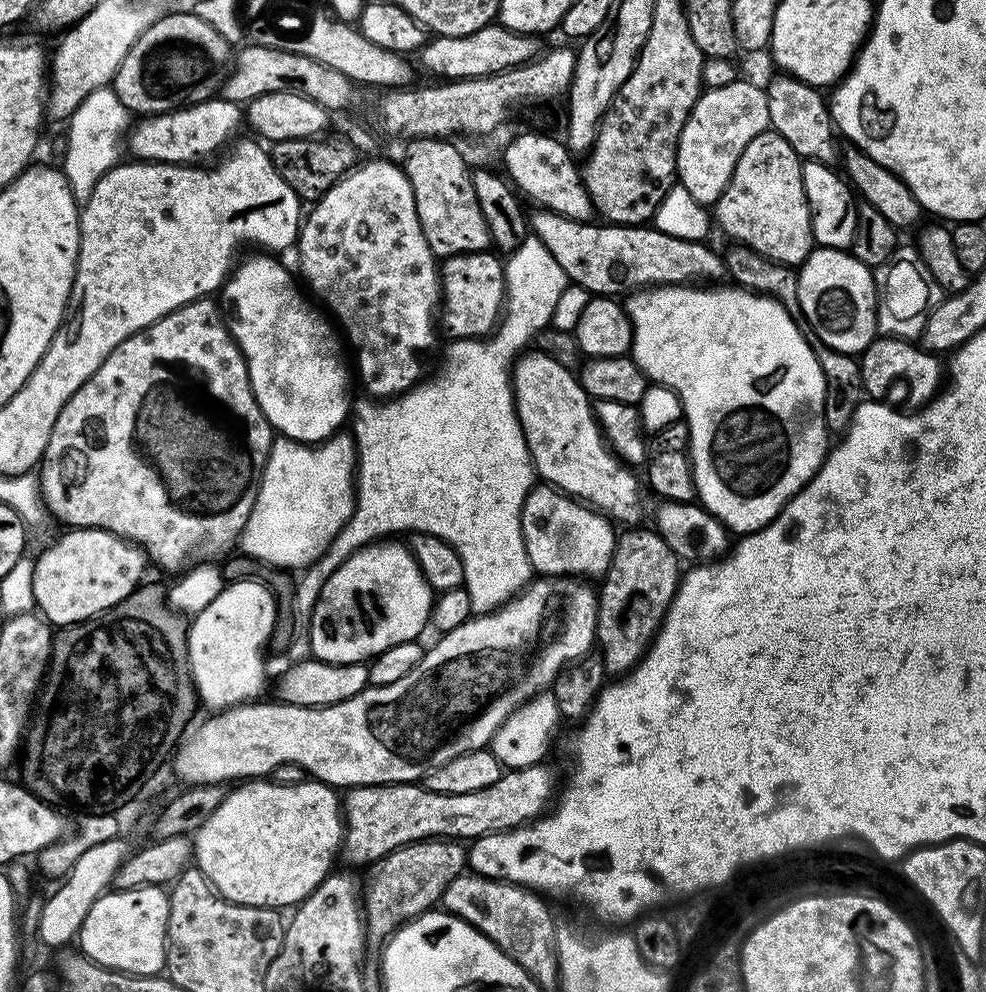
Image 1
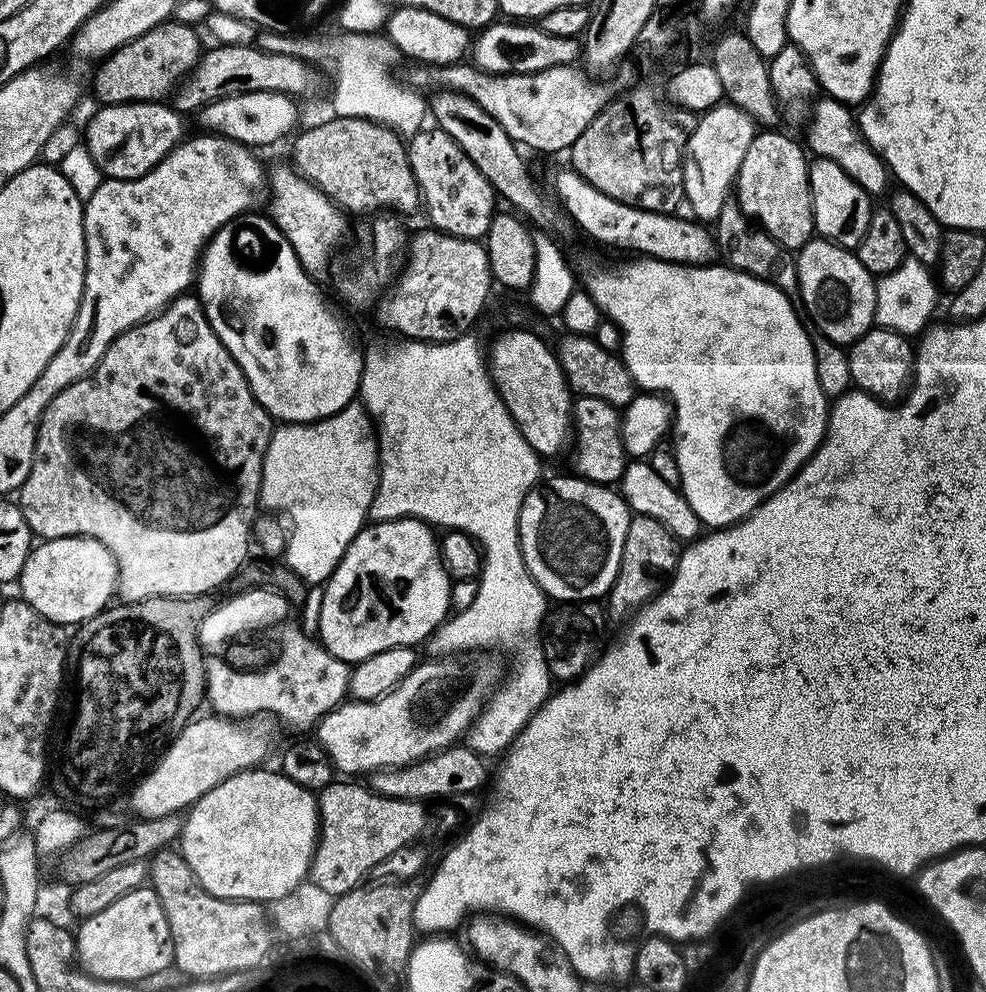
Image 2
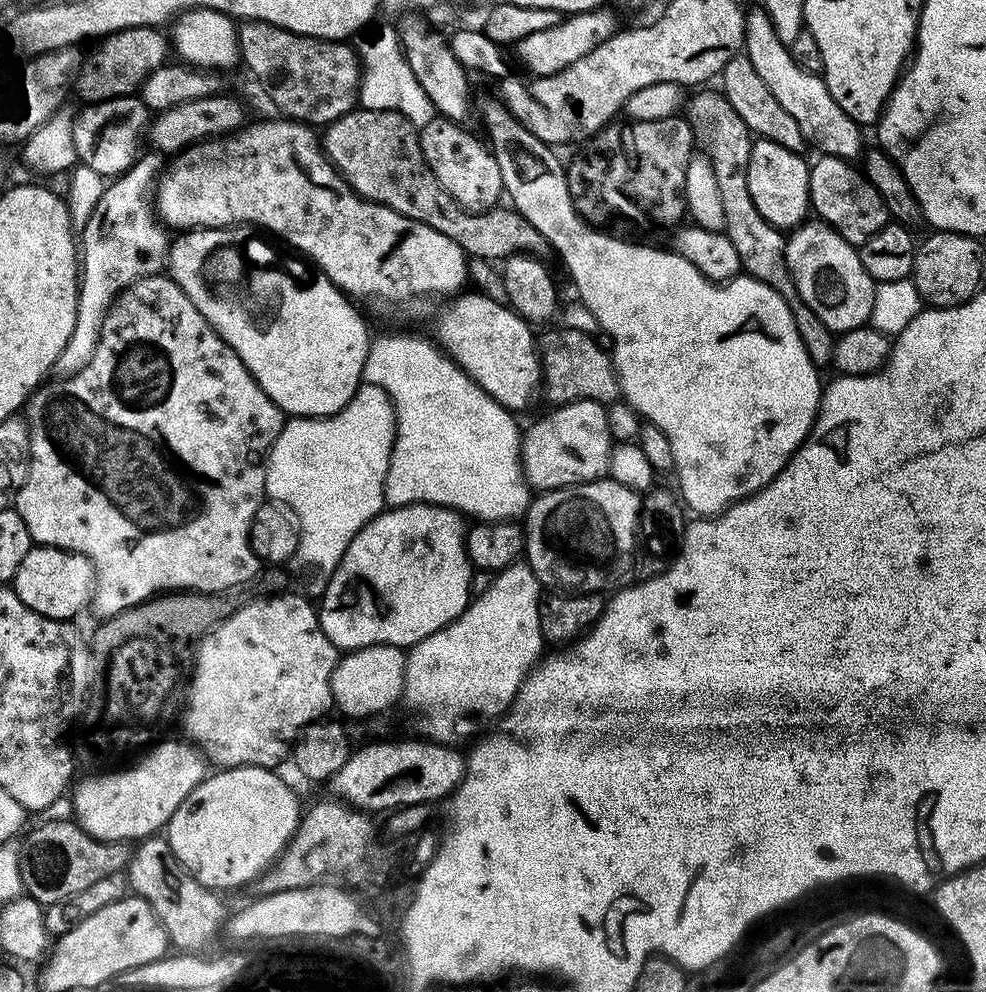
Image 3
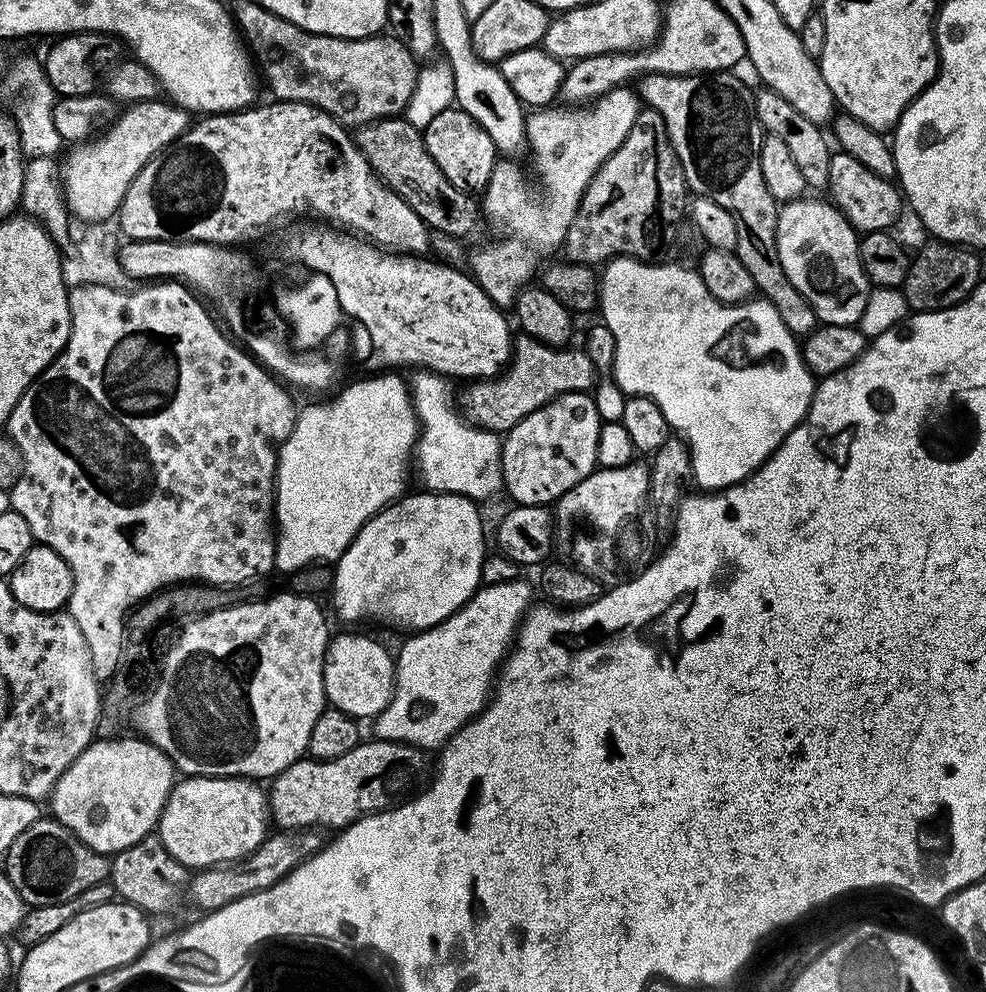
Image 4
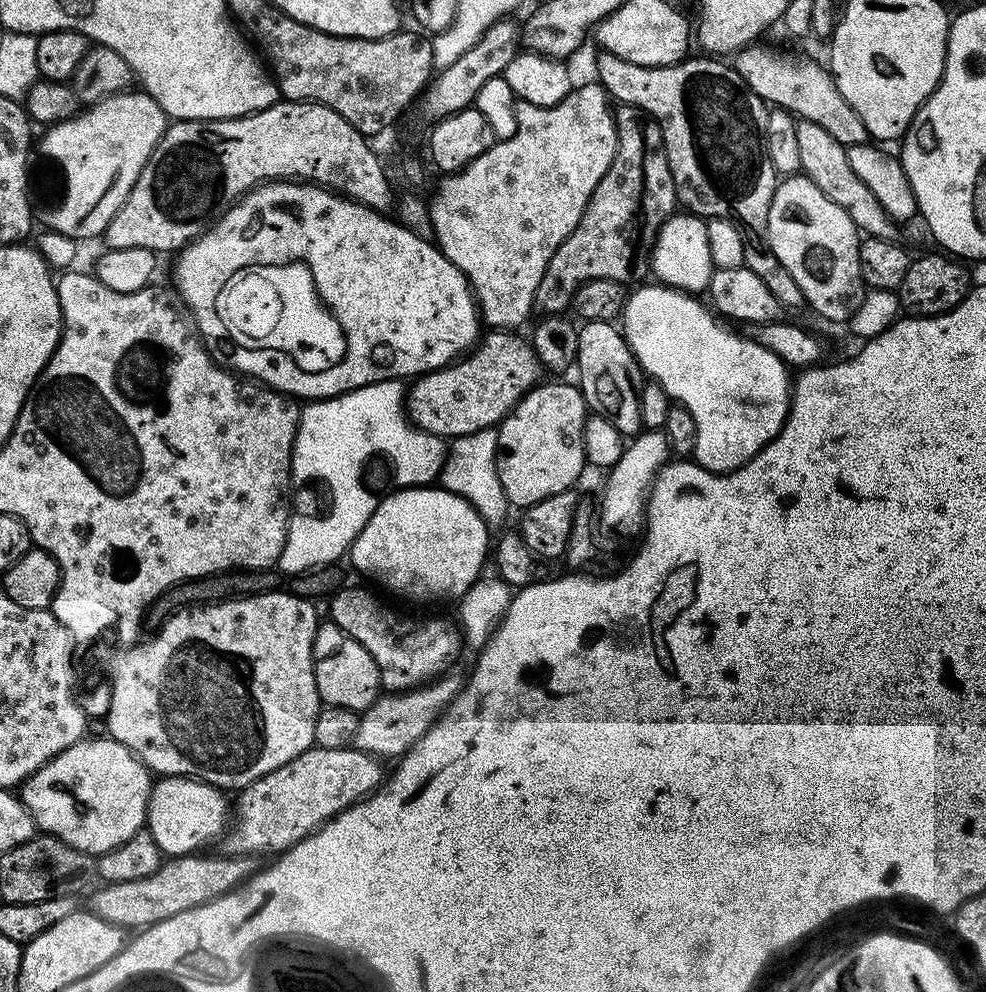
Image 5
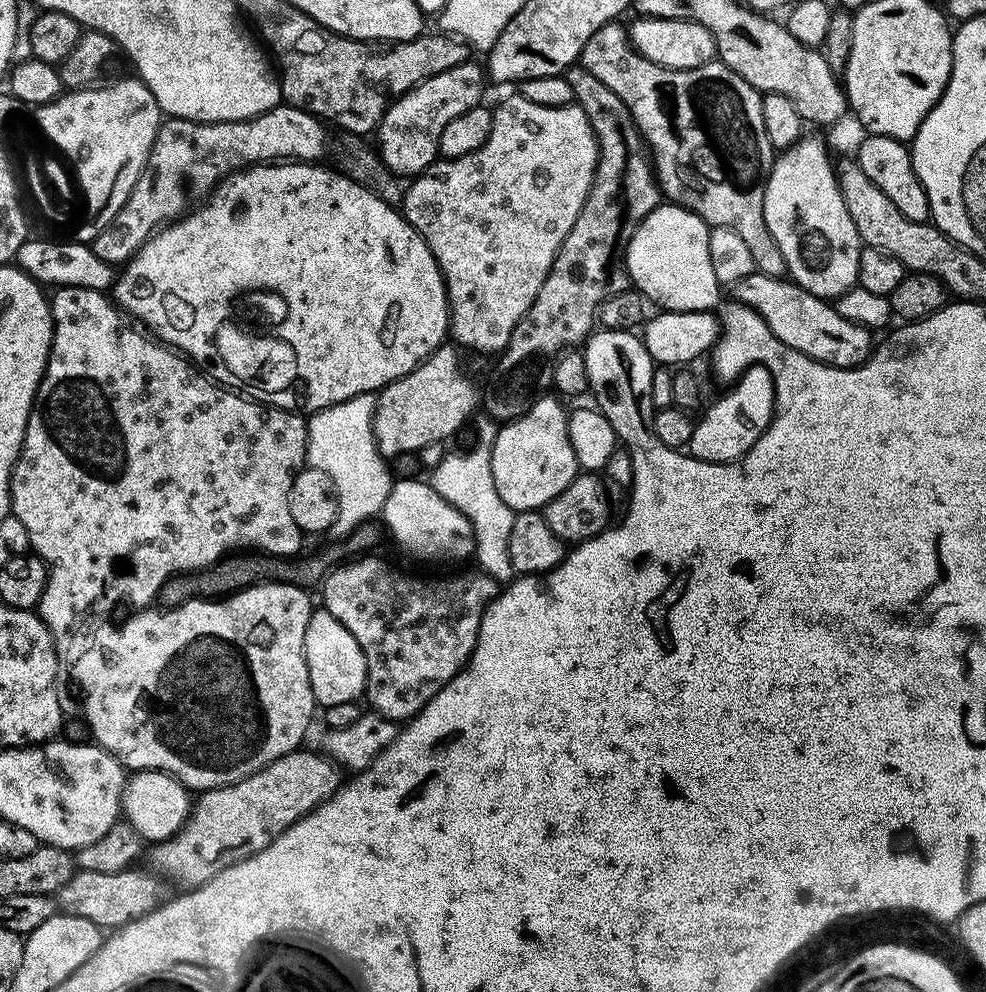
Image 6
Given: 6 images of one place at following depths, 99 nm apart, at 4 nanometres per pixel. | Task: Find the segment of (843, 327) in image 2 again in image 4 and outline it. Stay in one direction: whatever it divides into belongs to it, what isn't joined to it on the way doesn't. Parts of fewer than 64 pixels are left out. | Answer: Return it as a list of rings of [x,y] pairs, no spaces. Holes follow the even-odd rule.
[[[808,199],[789,200],[778,211],[776,241],[782,270],[810,302],[820,324],[859,325],[870,285],[862,270],[858,233],[835,204]]]

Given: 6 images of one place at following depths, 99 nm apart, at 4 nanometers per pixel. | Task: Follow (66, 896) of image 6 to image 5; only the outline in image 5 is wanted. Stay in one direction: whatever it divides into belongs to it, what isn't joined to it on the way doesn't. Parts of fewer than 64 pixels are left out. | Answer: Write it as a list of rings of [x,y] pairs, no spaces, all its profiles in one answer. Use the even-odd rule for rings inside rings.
[[[189,854],[168,858],[161,863],[160,868],[154,873],[141,880],[134,882],[118,882],[117,884],[105,883],[93,898],[91,907],[97,916],[101,916],[106,922],[116,924],[125,930],[143,930],[149,924],[157,924],[174,914],[182,914],[186,910],[196,908],[199,904],[209,904],[211,900],[217,900],[227,892],[233,891],[241,882],[247,881],[253,875],[254,867],[247,855],[240,854],[228,856],[200,856],[204,854]]]

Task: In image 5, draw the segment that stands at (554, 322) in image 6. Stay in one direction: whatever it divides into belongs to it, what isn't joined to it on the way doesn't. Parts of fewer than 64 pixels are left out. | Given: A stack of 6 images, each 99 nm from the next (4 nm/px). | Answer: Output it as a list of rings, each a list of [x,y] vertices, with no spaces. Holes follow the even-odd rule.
[[[620,104],[615,109],[616,153],[610,170],[602,174],[590,202],[574,230],[558,246],[546,266],[546,274],[536,291],[535,307],[544,314],[564,314],[572,308],[576,292],[589,280],[629,282],[636,276],[636,227],[641,227],[642,158],[644,125],[638,108]]]

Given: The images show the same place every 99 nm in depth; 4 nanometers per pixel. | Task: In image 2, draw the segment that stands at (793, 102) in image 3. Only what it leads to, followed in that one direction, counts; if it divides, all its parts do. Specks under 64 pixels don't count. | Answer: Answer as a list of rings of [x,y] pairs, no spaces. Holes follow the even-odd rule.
[[[817,99],[810,108],[812,121],[808,124],[807,151],[813,157],[838,162],[838,166],[842,166],[842,170],[846,170],[846,174],[850,174],[850,178],[854,178],[854,182],[858,182],[858,186],[862,186],[862,190],[866,190],[869,196],[879,198],[882,195],[881,197],[883,197],[889,191],[890,173],[888,165],[876,155],[876,151],[868,145],[867,138],[860,133],[860,125],[853,109],[838,100],[823,99]]]

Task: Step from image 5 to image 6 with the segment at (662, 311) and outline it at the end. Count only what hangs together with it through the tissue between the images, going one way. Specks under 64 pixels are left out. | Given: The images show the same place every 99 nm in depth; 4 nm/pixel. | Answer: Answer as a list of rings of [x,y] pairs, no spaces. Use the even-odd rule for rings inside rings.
[[[755,366],[746,369],[727,390],[729,392],[701,418],[700,424],[698,420],[693,427],[692,438],[686,448],[696,460],[711,464],[731,464],[733,460],[741,460],[772,421],[776,391],[767,368]]]

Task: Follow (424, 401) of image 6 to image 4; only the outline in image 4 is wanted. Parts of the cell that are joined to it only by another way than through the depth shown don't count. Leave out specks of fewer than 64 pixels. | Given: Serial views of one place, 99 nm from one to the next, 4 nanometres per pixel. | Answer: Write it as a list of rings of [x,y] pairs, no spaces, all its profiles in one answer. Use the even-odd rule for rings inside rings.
[[[523,334],[512,341],[512,358],[507,368],[491,380],[473,380],[458,392],[458,411],[468,423],[487,432],[509,432],[526,414],[534,414],[546,402],[567,392],[588,392],[597,383],[598,369],[583,347],[552,348]]]

